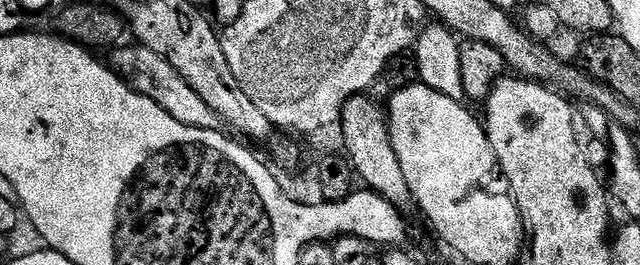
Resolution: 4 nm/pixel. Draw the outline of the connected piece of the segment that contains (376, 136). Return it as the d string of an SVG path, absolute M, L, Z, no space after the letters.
M358 94L352 96L344 108L341 109L339 129L345 135L345 148L348 159L351 161L352 170L358 177L365 179L366 189L385 197L390 203L401 206L411 193L407 182L403 178L403 170L399 158L393 149L393 140L389 136L389 125L386 113L373 100L368 100L368 95Z

